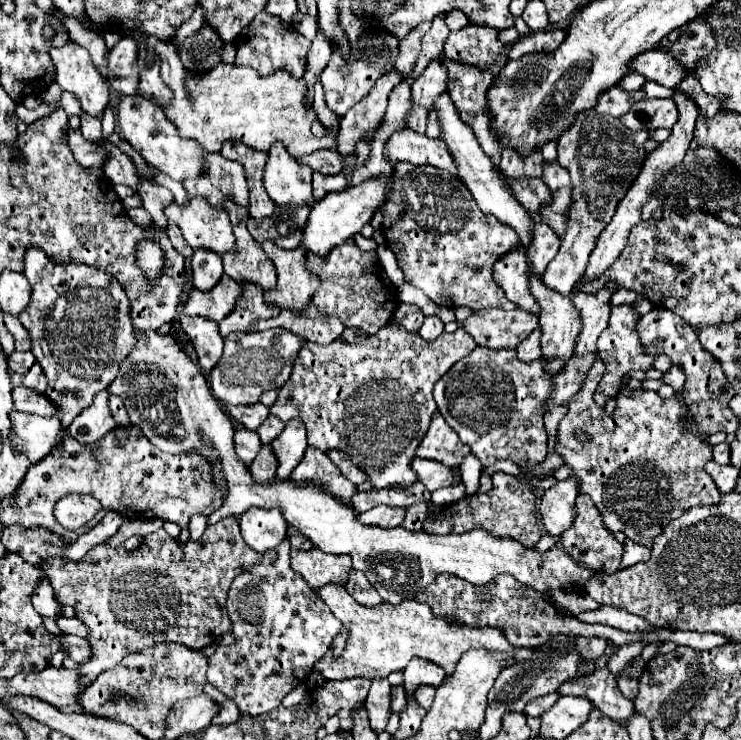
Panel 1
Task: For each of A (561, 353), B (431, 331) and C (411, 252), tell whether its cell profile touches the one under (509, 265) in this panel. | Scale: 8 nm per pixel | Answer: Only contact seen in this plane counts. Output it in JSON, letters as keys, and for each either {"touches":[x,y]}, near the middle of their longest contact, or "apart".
{"A":{"touches":[532,293]},"B":"apart","C":{"touches":[499,284]}}

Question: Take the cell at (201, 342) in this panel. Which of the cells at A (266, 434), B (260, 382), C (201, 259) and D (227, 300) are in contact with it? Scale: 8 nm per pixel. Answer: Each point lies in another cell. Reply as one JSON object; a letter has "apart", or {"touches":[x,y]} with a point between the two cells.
{"A":"apart","B":{"touches":[219,356]},"C":"apart","D":{"touches":[200,316]}}

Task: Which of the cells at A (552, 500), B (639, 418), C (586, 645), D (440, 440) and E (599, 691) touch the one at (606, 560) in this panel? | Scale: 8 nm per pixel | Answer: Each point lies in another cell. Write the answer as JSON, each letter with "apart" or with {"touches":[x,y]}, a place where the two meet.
{"A":{"touches":[574,517]},"B":{"touches":[598,512]},"C":"apart","D":"apart","E":"apart"}

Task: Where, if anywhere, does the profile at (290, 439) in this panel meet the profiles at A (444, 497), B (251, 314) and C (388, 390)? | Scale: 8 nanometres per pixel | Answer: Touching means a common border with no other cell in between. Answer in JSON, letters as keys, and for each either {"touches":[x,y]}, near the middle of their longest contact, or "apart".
{"A":"apart","B":"apart","C":{"touches":[303,425]}}

